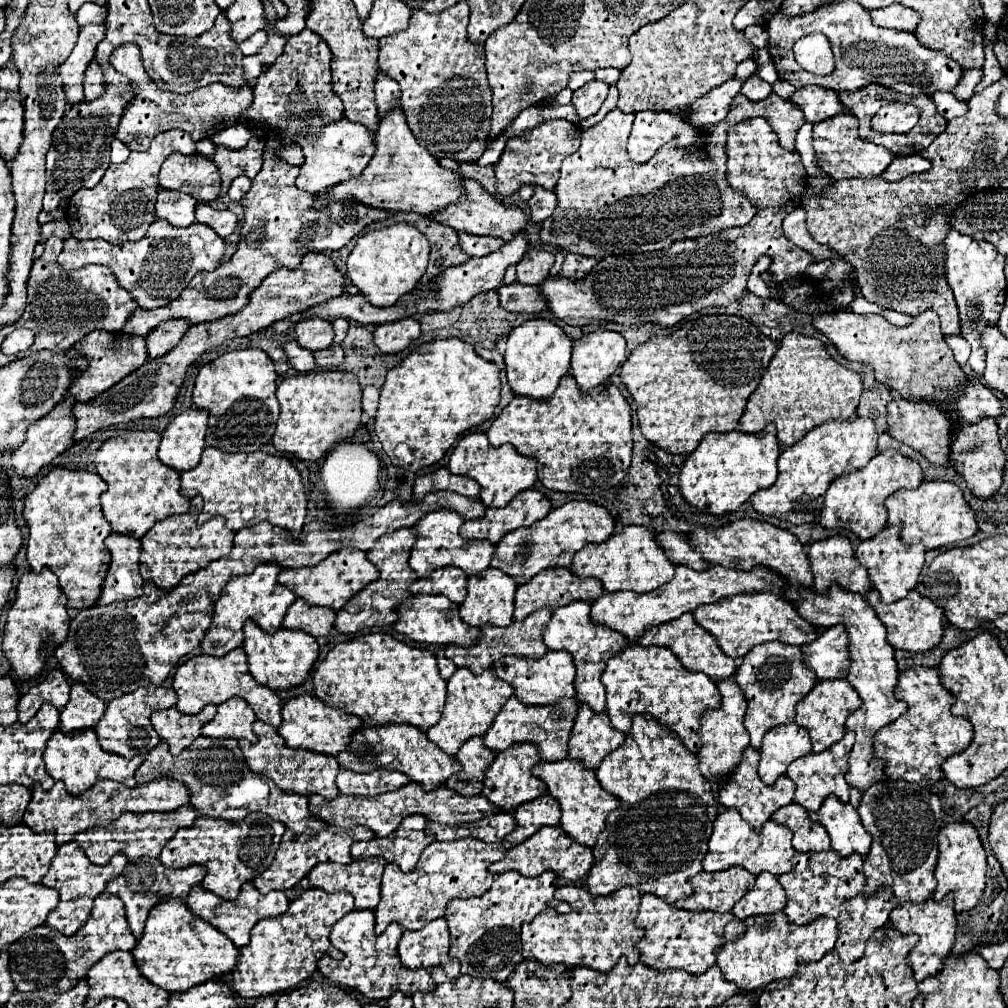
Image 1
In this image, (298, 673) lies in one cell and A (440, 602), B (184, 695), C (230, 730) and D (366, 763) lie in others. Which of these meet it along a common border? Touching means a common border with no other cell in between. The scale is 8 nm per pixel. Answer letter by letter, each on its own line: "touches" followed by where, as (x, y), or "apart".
A: apart
B: touches (252, 676)
C: apart
D: apart

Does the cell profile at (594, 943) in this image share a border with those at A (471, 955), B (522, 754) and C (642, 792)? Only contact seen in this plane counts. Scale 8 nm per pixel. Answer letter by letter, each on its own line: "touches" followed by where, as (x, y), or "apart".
A: touches (538, 913)
B: apart
C: touches (614, 892)

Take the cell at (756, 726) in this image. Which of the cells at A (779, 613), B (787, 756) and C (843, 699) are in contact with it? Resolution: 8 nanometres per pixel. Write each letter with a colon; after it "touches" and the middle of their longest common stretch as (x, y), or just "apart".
A: touches (770, 641)
B: touches (772, 729)
C: touches (801, 699)

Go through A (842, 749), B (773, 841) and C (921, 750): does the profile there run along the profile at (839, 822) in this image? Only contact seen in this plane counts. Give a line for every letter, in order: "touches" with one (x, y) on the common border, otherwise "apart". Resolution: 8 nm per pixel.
A: touches (826, 798)
B: apart
C: apart

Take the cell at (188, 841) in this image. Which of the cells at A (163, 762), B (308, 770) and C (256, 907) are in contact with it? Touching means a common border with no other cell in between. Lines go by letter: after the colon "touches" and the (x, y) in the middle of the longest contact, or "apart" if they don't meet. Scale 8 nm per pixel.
A: touches (223, 819)
B: apart
C: touches (223, 897)

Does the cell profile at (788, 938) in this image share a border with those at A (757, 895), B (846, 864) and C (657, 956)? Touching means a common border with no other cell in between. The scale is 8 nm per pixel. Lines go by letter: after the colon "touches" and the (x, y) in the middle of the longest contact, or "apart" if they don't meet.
A: touches (763, 914)
B: touches (813, 921)
C: touches (730, 941)

